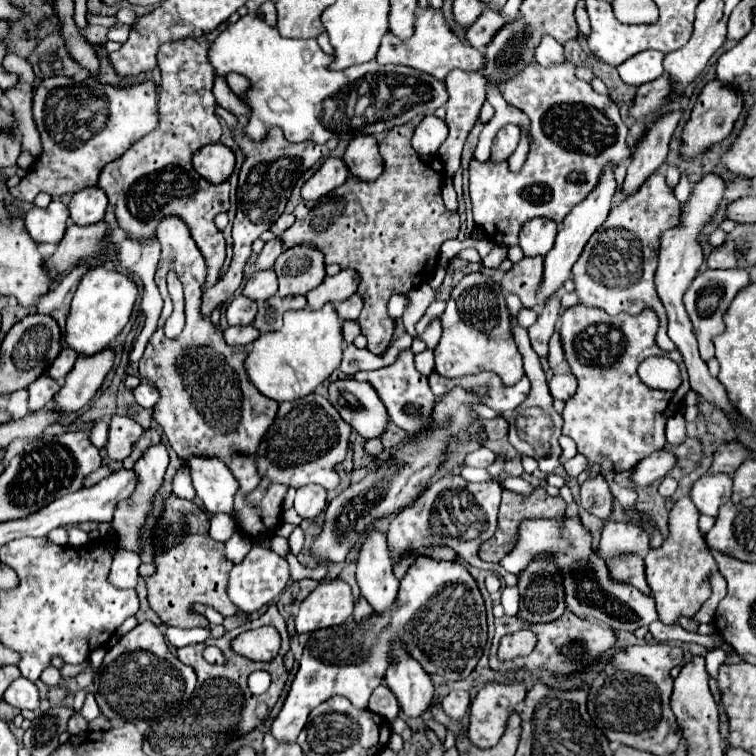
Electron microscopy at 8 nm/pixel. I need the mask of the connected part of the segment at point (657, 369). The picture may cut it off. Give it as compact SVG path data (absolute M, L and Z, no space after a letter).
M652 356L652 358L646 358L640 364L638 374L640 374L642 382L646 386L650 386L650 388L662 388L662 390L674 391L680 386L678 366L668 356Z

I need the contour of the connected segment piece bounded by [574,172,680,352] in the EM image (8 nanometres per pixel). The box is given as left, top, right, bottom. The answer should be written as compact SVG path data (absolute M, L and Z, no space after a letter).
M654 172L640 186L638 192L634 192L630 198L622 200L610 210L606 222L592 234L590 242L586 244L578 262L574 264L574 284L582 304L602 308L610 316L618 312L638 314L646 306L656 310L660 318L656 344L666 352L676 350L676 346L674 342L670 342L666 334L668 330L666 310L656 294L654 274L650 276L650 272L654 272L658 264L656 254L660 234L664 230L678 226L678 216L680 216L680 202L676 200L672 188L668 186L666 176L662 172Z

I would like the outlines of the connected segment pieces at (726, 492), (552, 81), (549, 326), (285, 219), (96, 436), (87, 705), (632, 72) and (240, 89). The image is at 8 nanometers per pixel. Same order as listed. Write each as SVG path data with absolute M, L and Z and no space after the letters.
M704 474L690 488L690 498L706 516L718 516L718 508L730 500L730 494L732 476L728 474Z
M530 62L518 78L510 78L502 90L510 106L522 110L532 122L532 144L524 168L514 174L506 162L470 162L470 200L474 222L490 240L504 246L518 244L518 232L526 220L546 216L562 222L564 216L596 186L606 164L628 158L628 128L610 96L598 94L570 72L570 62L540 66Z
M556 290L542 306L536 322L528 328L532 348L540 358L546 358L548 354L548 342L552 334L556 332L556 322L558 322L558 312L560 312L560 290Z
M284 212L284 214L270 226L270 232L274 232L276 236L280 236L280 234L282 234L286 228L290 228L292 224L294 224L294 214L286 214L286 212Z
M96 422L92 432L90 432L90 440L96 448L104 448L106 446L106 436L108 436L108 424L106 422Z
M88 692L88 694L86 694L84 706L82 706L82 716L84 716L86 720L94 720L94 718L98 718L98 716L100 716L100 710L98 710L98 704L96 704L96 700L94 700L94 694L92 694L92 692Z
M646 50L646 52L634 54L634 58L626 60L622 66L618 66L618 74L626 84L640 86L640 84L652 82L654 78L660 78L664 74L662 60L664 60L662 52Z
M230 74L230 76L226 78L226 82L228 82L230 90L232 90L238 98L242 98L242 94L246 94L246 90L250 90L250 82L246 82L246 78L242 78L242 76L238 76L238 74Z

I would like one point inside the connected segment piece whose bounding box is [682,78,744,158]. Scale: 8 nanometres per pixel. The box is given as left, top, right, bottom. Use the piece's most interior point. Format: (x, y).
(718, 106)

